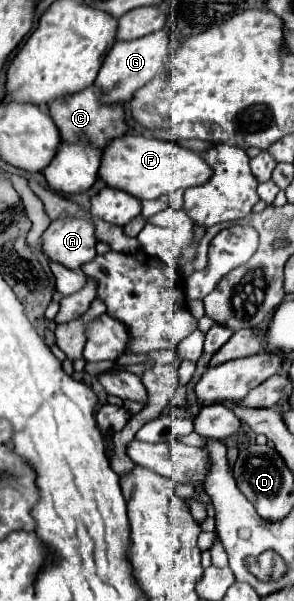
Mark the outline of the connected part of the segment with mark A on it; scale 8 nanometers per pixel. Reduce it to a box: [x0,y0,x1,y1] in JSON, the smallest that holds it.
[42,217,96,269]

